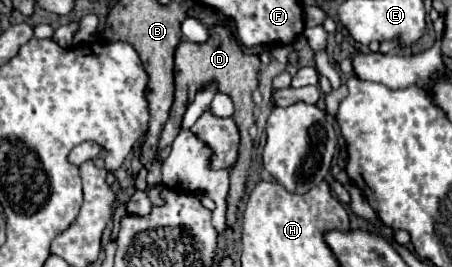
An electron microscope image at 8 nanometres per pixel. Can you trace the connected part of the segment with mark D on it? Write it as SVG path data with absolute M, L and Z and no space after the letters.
M212 27L212 35L206 43L190 43L190 41L180 41L178 49L176 49L176 67L174 67L174 83L176 83L176 95L174 95L174 105L170 109L170 117L164 125L164 131L160 135L158 141L158 151L156 151L156 159L162 163L172 147L172 141L176 139L176 135L180 133L180 125L182 125L182 117L186 107L194 101L194 95L210 85L212 81L216 81L218 91L228 95L234 101L234 115L232 119L238 125L240 131L240 149L238 149L238 161L234 163L234 167L230 169L230 191L228 191L228 199L226 199L226 221L228 221L228 229L234 229L236 225L236 211L238 211L238 203L246 191L246 175L248 175L248 167L252 161L252 137L248 133L248 129L254 125L254 101L252 101L252 91L258 87L258 73L260 73L260 59L258 55L246 55L242 53L236 37L226 29L226 27Z

